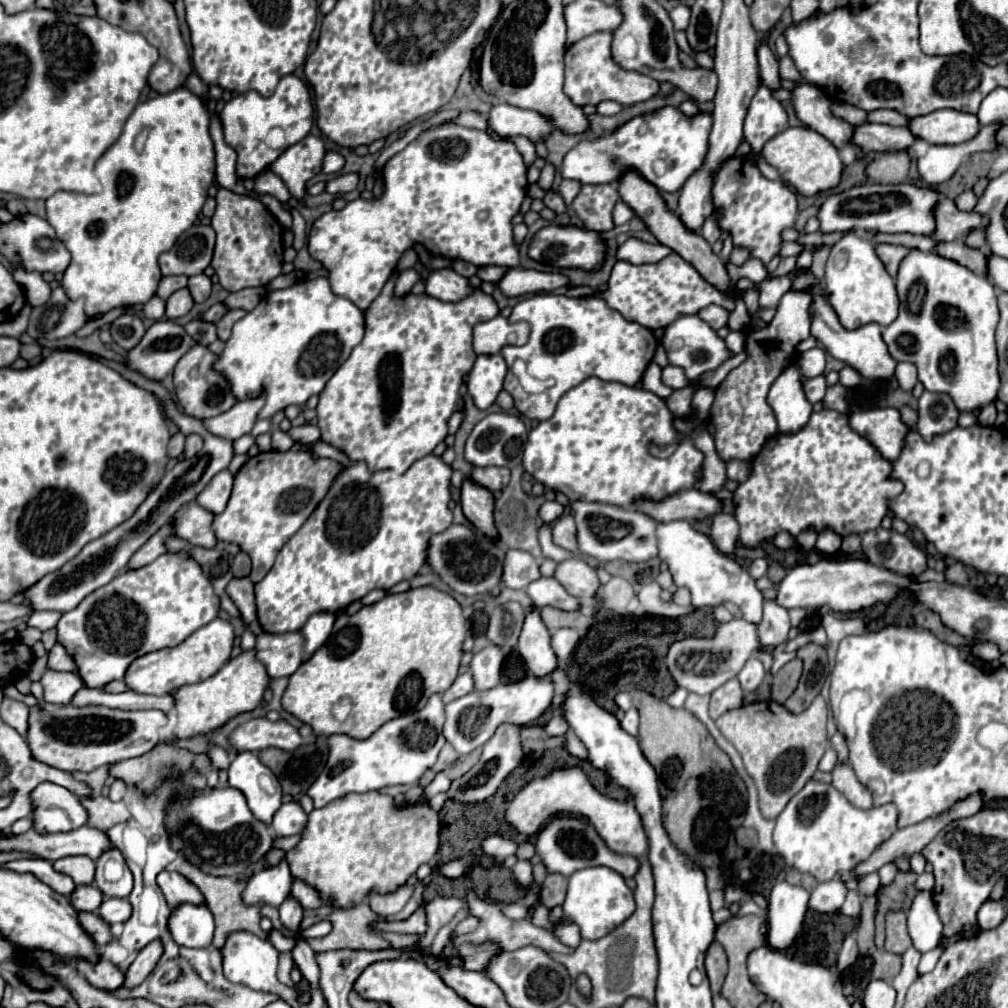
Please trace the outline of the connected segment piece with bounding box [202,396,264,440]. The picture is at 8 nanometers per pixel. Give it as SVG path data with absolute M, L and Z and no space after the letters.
M264 396L236 402L228 412L218 414L214 418L206 418L202 420L202 424L208 432L216 436L222 436L226 440L236 440L244 434L250 434L256 422L256 414L262 408L262 404L264 404Z

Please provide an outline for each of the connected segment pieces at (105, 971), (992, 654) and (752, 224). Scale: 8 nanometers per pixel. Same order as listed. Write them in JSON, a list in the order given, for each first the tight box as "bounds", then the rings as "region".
[{"bounds":[76,958,124,992],"region":[[[100,958],[98,964],[90,964],[86,960],[76,960],[76,968],[86,976],[86,980],[104,992],[114,992],[118,988],[122,988],[124,984],[124,974],[112,966],[110,962],[106,962],[104,958]]]},{"bounds":[972,642,1000,662],"region":[[[992,642],[974,644],[972,654],[974,654],[974,656],[978,656],[978,658],[982,658],[982,660],[986,660],[986,662],[992,662],[992,660],[1000,658],[1000,650],[998,650],[998,646],[994,646]]]},{"bounds":[712,158,798,264],"region":[[[730,158],[720,172],[714,178],[714,188],[712,188],[712,200],[714,200],[714,210],[720,214],[720,228],[728,230],[732,234],[734,246],[744,246],[752,252],[752,258],[760,258],[764,264],[770,262],[772,256],[778,254],[782,238],[780,232],[784,228],[794,226],[798,218],[798,204],[796,204],[796,194],[780,180],[772,182],[766,180],[760,170],[752,164],[750,158]]]}]

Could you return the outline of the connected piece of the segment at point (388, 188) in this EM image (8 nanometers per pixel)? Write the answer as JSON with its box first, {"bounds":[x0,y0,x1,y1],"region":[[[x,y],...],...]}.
{"bounds":[308,124,528,310],"region":[[[442,124],[424,130],[402,152],[392,156],[382,168],[384,194],[378,200],[352,200],[342,210],[320,216],[308,238],[310,256],[320,260],[330,272],[332,292],[350,298],[366,310],[390,280],[404,250],[422,244],[428,252],[460,258],[474,266],[518,266],[518,248],[512,238],[512,218],[528,190],[526,166],[512,140],[492,140],[486,132],[460,124]]]}

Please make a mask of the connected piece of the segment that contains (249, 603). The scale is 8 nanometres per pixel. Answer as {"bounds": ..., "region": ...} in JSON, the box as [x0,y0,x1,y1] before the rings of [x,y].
{"bounds":[226,578,256,622],"region":[[[242,578],[242,580],[232,580],[226,588],[228,596],[232,598],[232,602],[242,612],[244,622],[256,620],[256,602],[254,602],[254,588],[252,586],[254,584],[248,578]]]}

